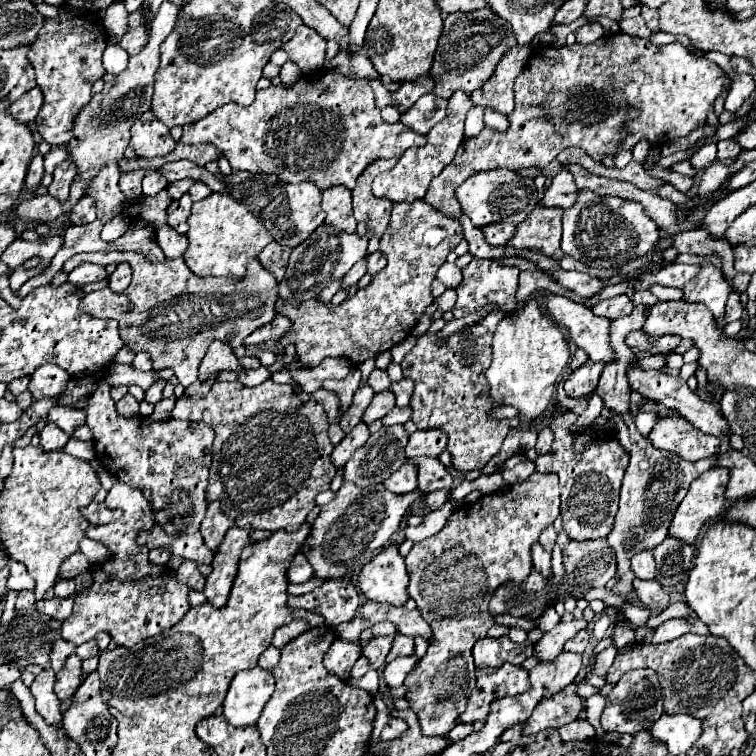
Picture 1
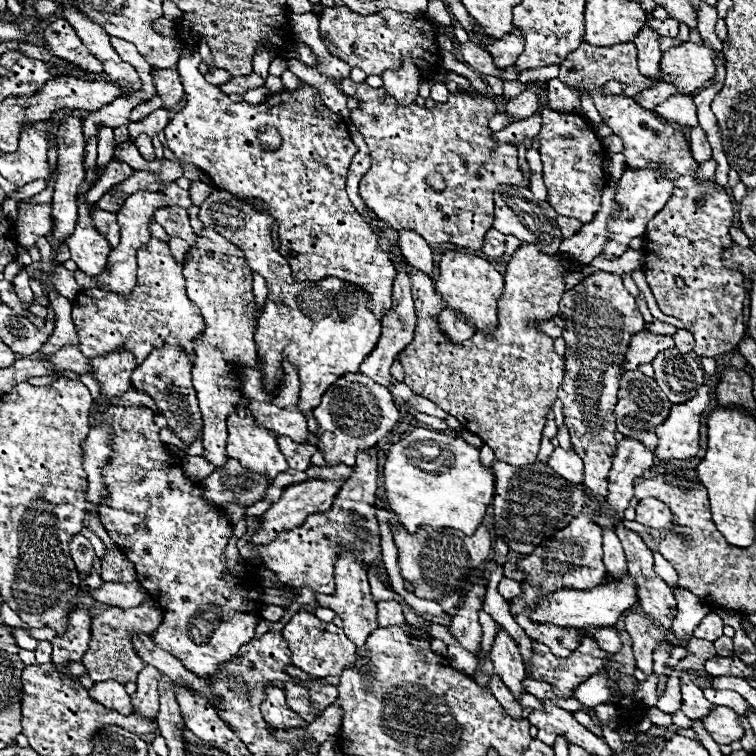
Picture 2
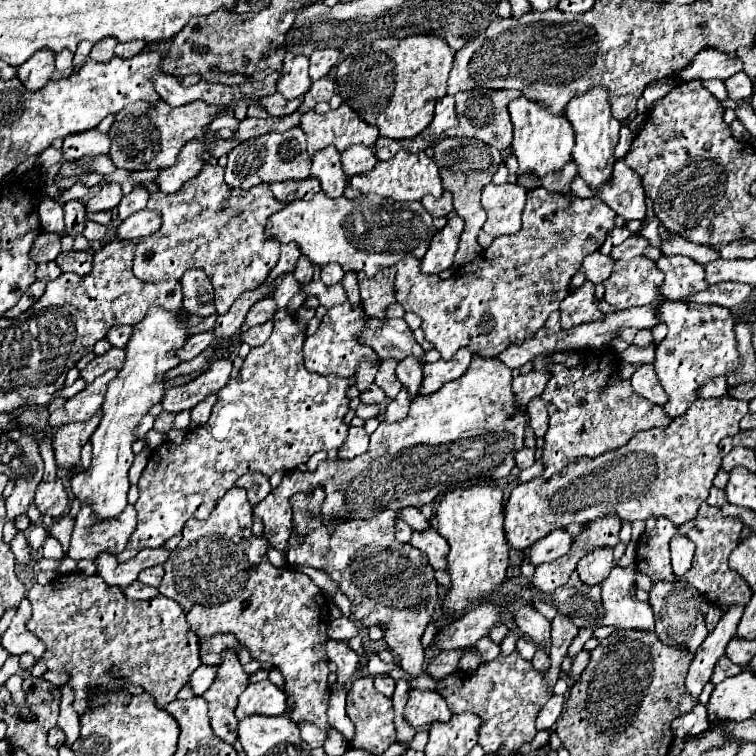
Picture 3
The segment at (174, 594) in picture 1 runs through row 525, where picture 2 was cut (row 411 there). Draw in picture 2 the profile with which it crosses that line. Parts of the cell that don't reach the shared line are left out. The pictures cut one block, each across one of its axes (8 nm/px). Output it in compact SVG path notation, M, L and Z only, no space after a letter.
M112 406L102 416L90 410L90 424L106 420L114 428L114 456L104 468L104 484L108 488L106 506L110 510L100 510L100 520L112 540L118 544L122 554L134 564L140 584L150 592L164 612L164 620L154 632L152 640L158 648L176 656L190 672L200 678L210 678L218 672L220 664L230 662L240 646L254 638L254 628L260 620L260 608L248 602L244 596L248 588L256 582L256 566L248 566L248 576L230 578L224 576L226 560L224 548L232 536L232 526L222 510L210 506L198 482L182 474L182 462L164 452L164 444L158 438L158 426L154 424L154 412L144 406Z

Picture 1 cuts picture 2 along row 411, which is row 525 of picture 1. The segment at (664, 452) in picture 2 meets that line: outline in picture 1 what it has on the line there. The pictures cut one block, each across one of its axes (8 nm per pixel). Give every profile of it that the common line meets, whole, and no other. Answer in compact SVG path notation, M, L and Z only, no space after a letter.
M722 466L710 468L708 472L700 474L690 484L686 498L680 502L668 534L678 536L686 544L692 544L702 526L722 514L726 502L726 486L728 470Z

